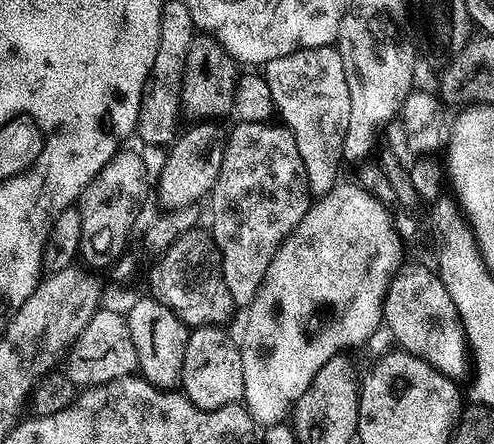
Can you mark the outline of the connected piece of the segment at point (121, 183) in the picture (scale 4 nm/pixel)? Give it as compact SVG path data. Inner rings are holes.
M118 151L98 171L98 175L86 187L80 197L78 208L82 219L82 239L79 260L89 265L89 270L115 266L121 260L128 243L128 232L136 219L136 208L144 197L144 161L134 153Z

